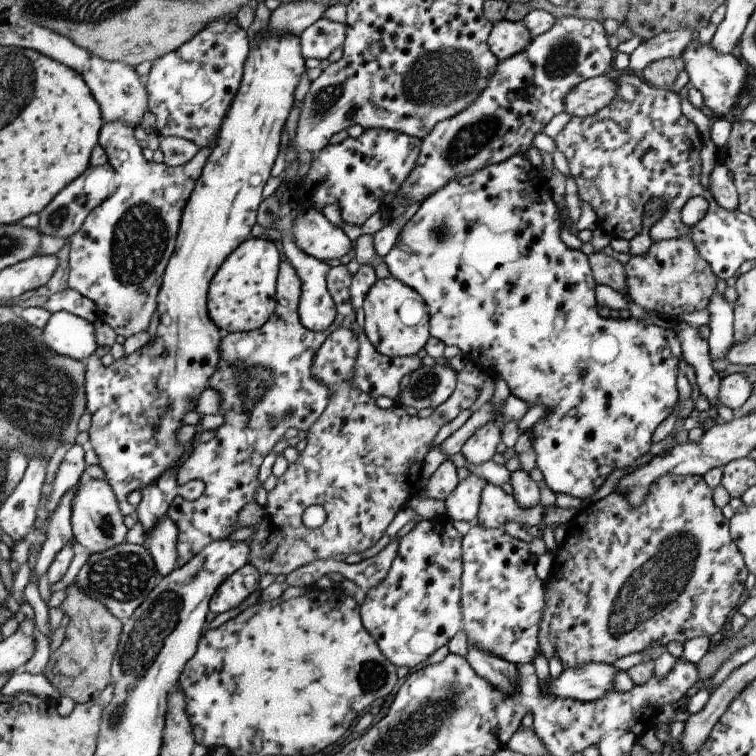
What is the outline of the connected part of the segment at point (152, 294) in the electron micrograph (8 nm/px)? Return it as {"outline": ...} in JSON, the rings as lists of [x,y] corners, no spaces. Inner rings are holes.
{"outline":[[[104,122],[98,145],[104,148],[109,164],[116,172],[117,187],[114,194],[94,208],[82,226],[69,238],[69,288],[94,302],[98,317],[119,335],[120,340],[146,332],[149,328],[152,313],[157,310],[157,296],[162,286],[162,277],[176,246],[182,212],[215,146],[215,143],[212,143],[202,150],[197,149],[188,164],[171,167],[163,162],[146,160],[138,141],[134,136],[134,129],[126,122]]]}

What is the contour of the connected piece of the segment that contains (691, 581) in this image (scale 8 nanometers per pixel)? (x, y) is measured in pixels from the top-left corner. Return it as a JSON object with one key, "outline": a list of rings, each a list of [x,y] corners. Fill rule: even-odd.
{"outline":[[[664,474],[656,478],[650,484],[650,490],[646,493],[644,502],[636,508],[626,502],[626,496],[620,492],[611,492],[608,496],[587,505],[571,514],[571,520],[566,524],[566,538],[557,546],[553,553],[552,572],[547,577],[548,586],[545,586],[545,612],[540,622],[538,632],[538,652],[550,662],[554,656],[562,662],[565,668],[578,668],[582,664],[614,662],[620,657],[629,656],[634,652],[642,653],[652,642],[665,649],[669,642],[685,643],[687,640],[708,636],[714,636],[734,614],[734,610],[740,605],[740,598],[744,594],[744,582],[749,570],[744,562],[742,553],[732,540],[729,529],[729,520],[724,517],[722,510],[712,501],[712,489],[704,482],[700,475],[675,475]]]}

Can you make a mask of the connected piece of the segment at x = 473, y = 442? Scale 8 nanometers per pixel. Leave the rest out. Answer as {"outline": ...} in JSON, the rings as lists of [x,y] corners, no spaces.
{"outline":[[[494,419],[488,424],[478,428],[474,434],[466,440],[462,447],[462,456],[467,464],[484,464],[492,461],[496,454],[496,446],[501,442],[501,430],[495,425]]]}

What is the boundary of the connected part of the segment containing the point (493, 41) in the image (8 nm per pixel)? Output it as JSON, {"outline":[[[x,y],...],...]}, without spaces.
{"outline":[[[503,20],[493,24],[488,37],[492,54],[500,61],[520,54],[528,44],[532,44],[532,34],[521,21]]]}

